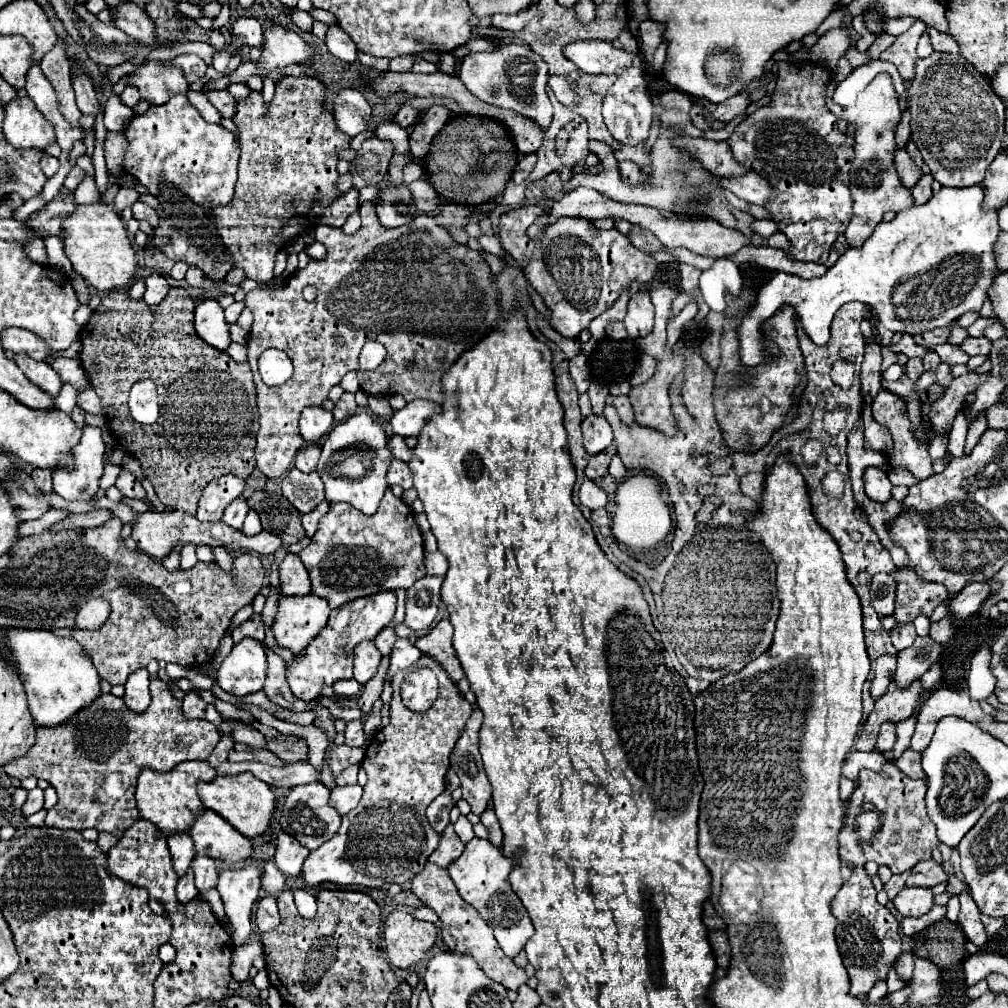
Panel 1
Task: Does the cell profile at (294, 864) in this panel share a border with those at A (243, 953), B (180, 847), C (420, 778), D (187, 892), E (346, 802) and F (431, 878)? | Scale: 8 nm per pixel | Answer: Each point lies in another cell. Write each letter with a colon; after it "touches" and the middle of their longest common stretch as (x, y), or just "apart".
A: apart
B: apart
C: touches (303, 862)
D: apart
E: apart
F: apart

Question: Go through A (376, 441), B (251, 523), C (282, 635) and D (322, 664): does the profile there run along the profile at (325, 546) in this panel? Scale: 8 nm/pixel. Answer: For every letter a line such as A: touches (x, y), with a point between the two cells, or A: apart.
A: touches (359, 509)
B: apart
C: touches (323, 597)
D: touches (363, 596)

